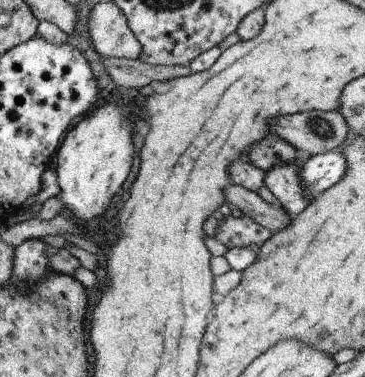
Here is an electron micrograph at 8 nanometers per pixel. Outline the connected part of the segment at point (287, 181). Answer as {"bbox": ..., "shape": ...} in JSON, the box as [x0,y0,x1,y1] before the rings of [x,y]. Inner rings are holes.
{"bbox":[264,161,310,218],"shape":[[[298,161],[276,164],[264,176],[265,186],[276,196],[278,203],[292,218],[300,214],[310,202],[302,192],[301,180],[296,172],[297,163]]]}

